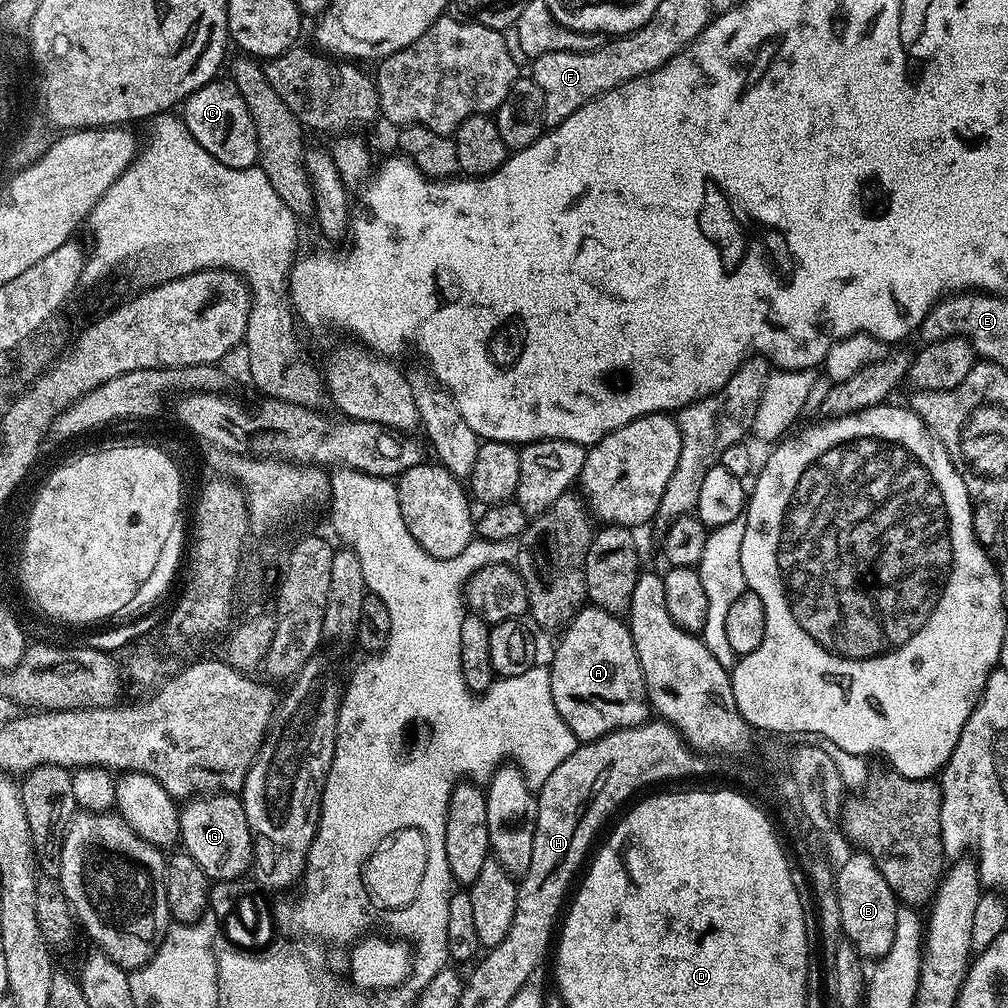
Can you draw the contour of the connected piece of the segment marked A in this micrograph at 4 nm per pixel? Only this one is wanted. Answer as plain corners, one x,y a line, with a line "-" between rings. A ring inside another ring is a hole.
585,606
566,625
562,635
556,644
556,657
548,668
550,694
562,722
570,726
577,741
601,740
611,732
649,723
648,691
627,623
606,610

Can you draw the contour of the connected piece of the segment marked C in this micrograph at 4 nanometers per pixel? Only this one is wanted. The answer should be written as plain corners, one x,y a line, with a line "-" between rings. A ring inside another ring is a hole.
217,78
194,90
194,94
183,101
183,108
184,125
190,130
190,134
194,134
198,146
214,154
214,158
218,158
222,166
251,168
259,161
258,138
252,115
250,110
246,110
246,102
242,102
242,94
238,94
238,86
234,86
231,78

